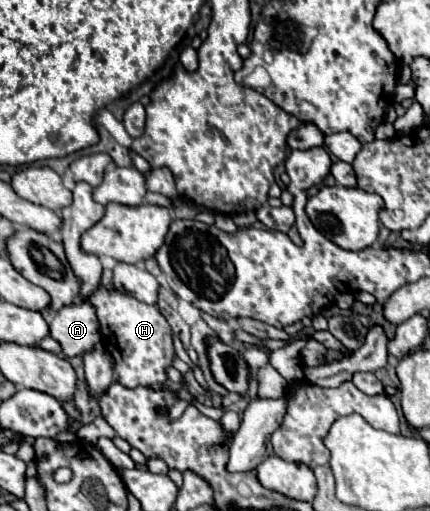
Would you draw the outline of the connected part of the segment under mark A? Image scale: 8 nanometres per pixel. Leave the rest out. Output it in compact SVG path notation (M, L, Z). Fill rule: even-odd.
M89 302L61 308L49 324L49 336L61 344L67 358L91 352L101 340L95 308Z

